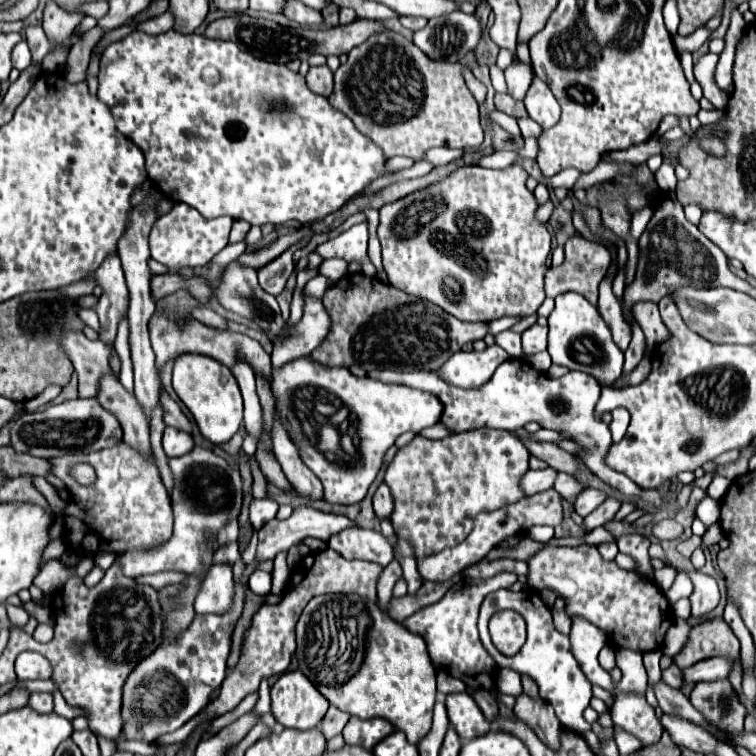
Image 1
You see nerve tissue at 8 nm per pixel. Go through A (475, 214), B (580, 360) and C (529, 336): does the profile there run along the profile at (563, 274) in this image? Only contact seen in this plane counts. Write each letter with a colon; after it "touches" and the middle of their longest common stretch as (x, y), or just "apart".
A: touches (544, 282)
B: touches (579, 294)
C: apart

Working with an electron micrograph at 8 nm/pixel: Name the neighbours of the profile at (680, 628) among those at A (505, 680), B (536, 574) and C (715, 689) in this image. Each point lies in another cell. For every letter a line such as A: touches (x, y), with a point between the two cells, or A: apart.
A: apart
B: touches (666, 632)
C: apart

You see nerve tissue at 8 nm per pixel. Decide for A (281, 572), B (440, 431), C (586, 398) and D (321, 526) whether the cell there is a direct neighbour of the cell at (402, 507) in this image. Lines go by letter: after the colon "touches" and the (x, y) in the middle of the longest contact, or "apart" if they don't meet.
A: apart
B: touches (435, 439)
C: touches (484, 426)
D: apart

